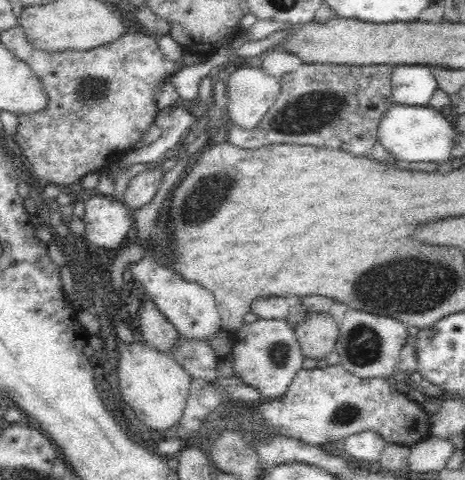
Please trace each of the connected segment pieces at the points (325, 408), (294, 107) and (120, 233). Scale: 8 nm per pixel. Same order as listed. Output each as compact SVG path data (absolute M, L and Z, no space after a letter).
M323 363L316 369L302 368L283 396L265 400L253 406L253 410L267 422L272 433L308 445L325 447L328 442L371 430L380 434L388 446L414 446L426 440L430 432L430 416L420 406L421 397L401 393L392 385L390 379L363 380L349 374L340 364L329 366Z
M306 64L299 66L279 78L281 91L270 110L252 130L231 125L227 141L234 146L254 150L271 144L297 144L328 147L346 151L354 156L370 157L377 142L377 128L382 115L392 106L393 90L391 76L395 65L343 65L343 64Z
M97 194L96 196L90 196L84 202L84 208L85 237L93 246L116 252L116 250L127 244L128 230L134 224L134 220L132 211L124 203L120 202L115 196Z

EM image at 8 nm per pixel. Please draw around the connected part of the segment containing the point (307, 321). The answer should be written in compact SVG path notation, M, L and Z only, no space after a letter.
M309 312L304 320L293 326L302 355L321 361L324 361L330 352L335 352L338 328L339 324L330 313L315 312Z

